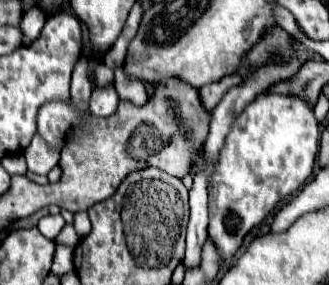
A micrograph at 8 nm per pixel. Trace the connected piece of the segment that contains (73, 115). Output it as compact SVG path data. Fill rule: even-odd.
M71 99L49 101L37 113L37 135L55 149L63 149L73 141L79 129L85 129L91 119L91 111L77 109Z

